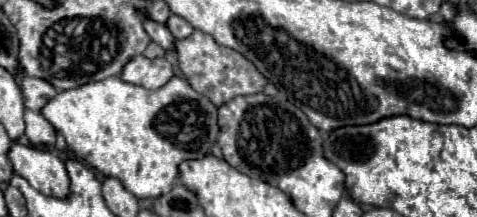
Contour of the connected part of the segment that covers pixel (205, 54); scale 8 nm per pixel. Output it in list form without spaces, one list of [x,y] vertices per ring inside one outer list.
[[[194,30],[188,38],[176,41],[175,50],[182,76],[196,92],[202,92],[216,106],[222,106],[240,94],[258,94],[268,82],[242,54],[230,48],[222,48],[210,34],[200,30]]]

